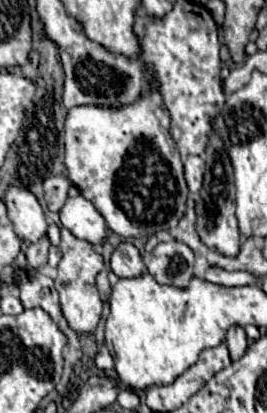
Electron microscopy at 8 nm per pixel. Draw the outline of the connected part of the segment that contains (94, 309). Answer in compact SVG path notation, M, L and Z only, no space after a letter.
M64 227L60 229L60 249L62 249L62 261L58 263L58 275L54 279L56 291L60 295L60 309L70 329L74 329L78 335L90 335L96 331L96 325L102 317L102 299L94 283L96 275L104 269L102 255L98 255L88 241L76 239Z

